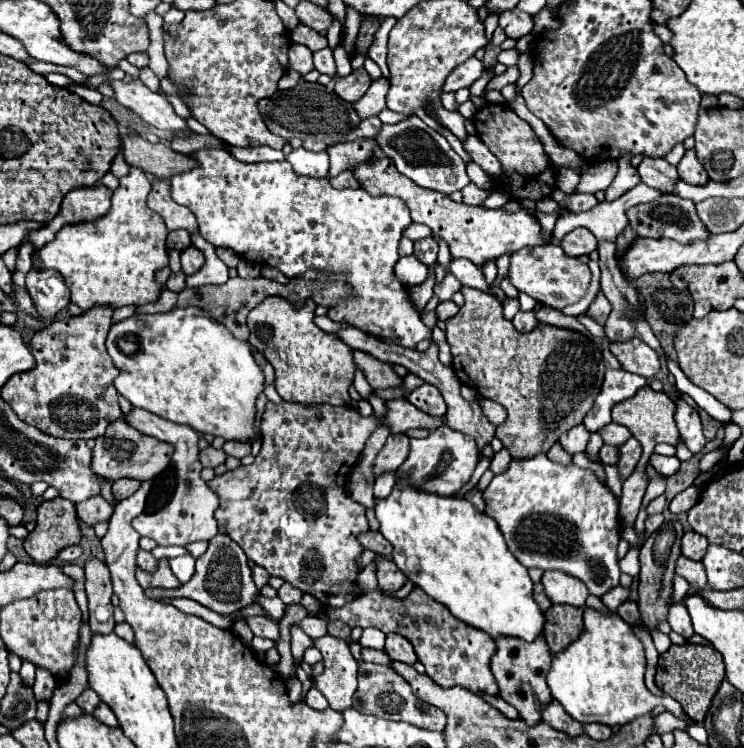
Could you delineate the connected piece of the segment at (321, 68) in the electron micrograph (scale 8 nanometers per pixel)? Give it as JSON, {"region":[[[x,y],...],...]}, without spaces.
{"region":[[[329,47],[321,49],[321,51],[315,51],[313,53],[313,63],[315,63],[315,69],[319,73],[325,73],[329,77],[335,77],[337,75],[337,69],[335,69],[335,61],[333,61],[333,53]]]}

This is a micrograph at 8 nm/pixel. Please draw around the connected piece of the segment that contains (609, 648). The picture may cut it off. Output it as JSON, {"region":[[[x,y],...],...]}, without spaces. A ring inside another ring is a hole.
{"region":[[[585,609],[585,631],[567,649],[557,653],[547,673],[547,685],[555,701],[559,701],[575,721],[579,723],[603,723],[609,727],[627,725],[633,719],[651,713],[657,705],[665,705],[676,717],[695,723],[671,697],[655,697],[645,687],[645,651],[631,627],[625,627],[617,613],[603,615],[593,609]]]}

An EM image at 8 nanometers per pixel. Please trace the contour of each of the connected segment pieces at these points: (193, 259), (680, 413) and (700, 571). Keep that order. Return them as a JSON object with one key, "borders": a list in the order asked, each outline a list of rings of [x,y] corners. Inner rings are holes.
{"borders":[[[[189,245],[187,249],[181,251],[181,267],[183,267],[185,275],[197,273],[203,267],[203,263],[205,263],[205,257],[203,257],[203,253],[197,247]]],[[[683,399],[677,401],[677,413],[675,413],[675,421],[677,421],[677,429],[679,435],[683,439],[683,443],[687,445],[687,449],[695,455],[705,447],[705,437],[703,437],[703,425],[699,415],[695,413],[693,407],[689,407]]],[[[679,557],[677,565],[675,565],[675,573],[681,575],[691,585],[691,589],[705,589],[707,587],[707,575],[705,575],[705,567],[701,561]]]]}

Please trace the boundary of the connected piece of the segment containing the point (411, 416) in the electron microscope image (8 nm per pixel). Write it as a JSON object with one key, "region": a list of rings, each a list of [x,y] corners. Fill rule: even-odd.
{"region":[[[397,397],[397,399],[387,401],[385,425],[391,427],[391,433],[403,433],[403,431],[415,429],[415,427],[425,427],[425,429],[433,431],[441,423],[443,423],[441,417],[425,415],[413,403],[409,403],[405,397]]]}

